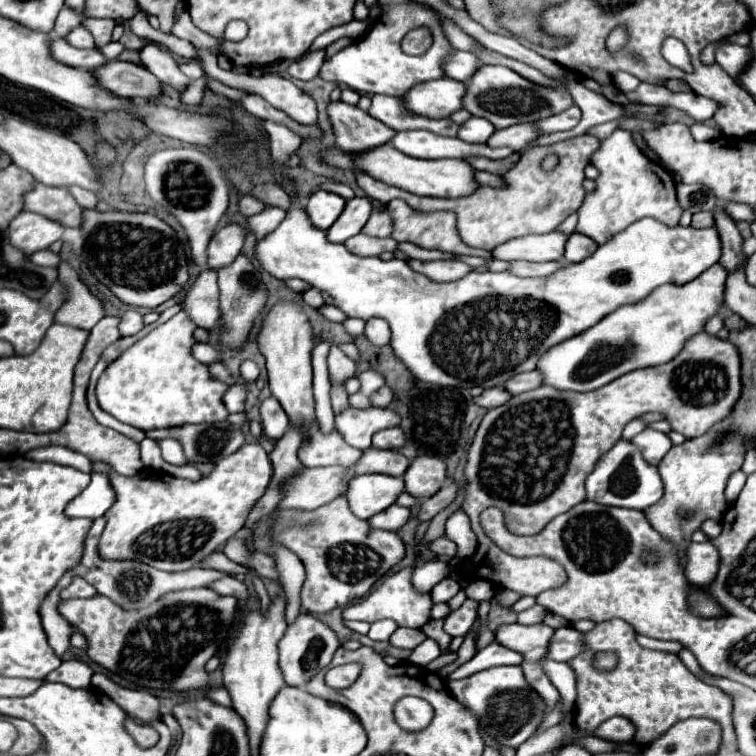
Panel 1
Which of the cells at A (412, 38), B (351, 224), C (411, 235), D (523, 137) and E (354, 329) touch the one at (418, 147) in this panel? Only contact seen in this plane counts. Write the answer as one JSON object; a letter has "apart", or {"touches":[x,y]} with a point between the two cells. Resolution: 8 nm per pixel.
{"A":"apart","B":"apart","C":"apart","D":{"touches":[500,146]},"E":"apart"}

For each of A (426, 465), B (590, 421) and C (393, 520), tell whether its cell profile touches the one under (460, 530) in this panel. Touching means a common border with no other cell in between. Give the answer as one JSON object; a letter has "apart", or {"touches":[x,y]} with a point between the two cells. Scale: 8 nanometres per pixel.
{"A":"apart","B":{"touches":[470,527]},"C":"apart"}

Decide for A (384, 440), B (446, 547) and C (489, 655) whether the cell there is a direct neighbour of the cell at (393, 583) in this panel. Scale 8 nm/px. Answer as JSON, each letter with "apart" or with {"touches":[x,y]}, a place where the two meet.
{"A":"apart","B":"apart","C":"apart"}

